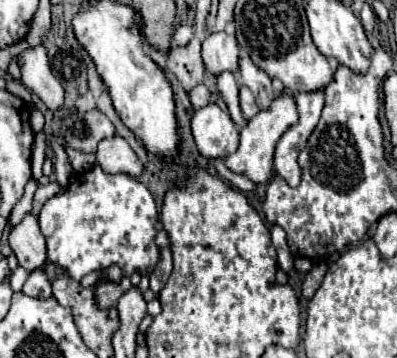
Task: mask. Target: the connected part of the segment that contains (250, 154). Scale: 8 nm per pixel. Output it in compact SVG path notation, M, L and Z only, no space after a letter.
M282 93L282 97L274 99L272 107L268 111L260 111L254 119L248 121L248 125L240 131L240 145L238 151L228 155L224 159L224 165L238 175L246 175L254 183L266 183L272 175L272 165L274 165L274 147L282 133L298 121L298 111L294 105L294 97Z

